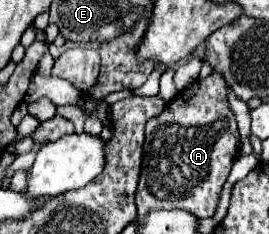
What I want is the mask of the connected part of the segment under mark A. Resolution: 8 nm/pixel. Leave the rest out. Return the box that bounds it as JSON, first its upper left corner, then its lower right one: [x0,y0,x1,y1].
[137,73,237,217]

